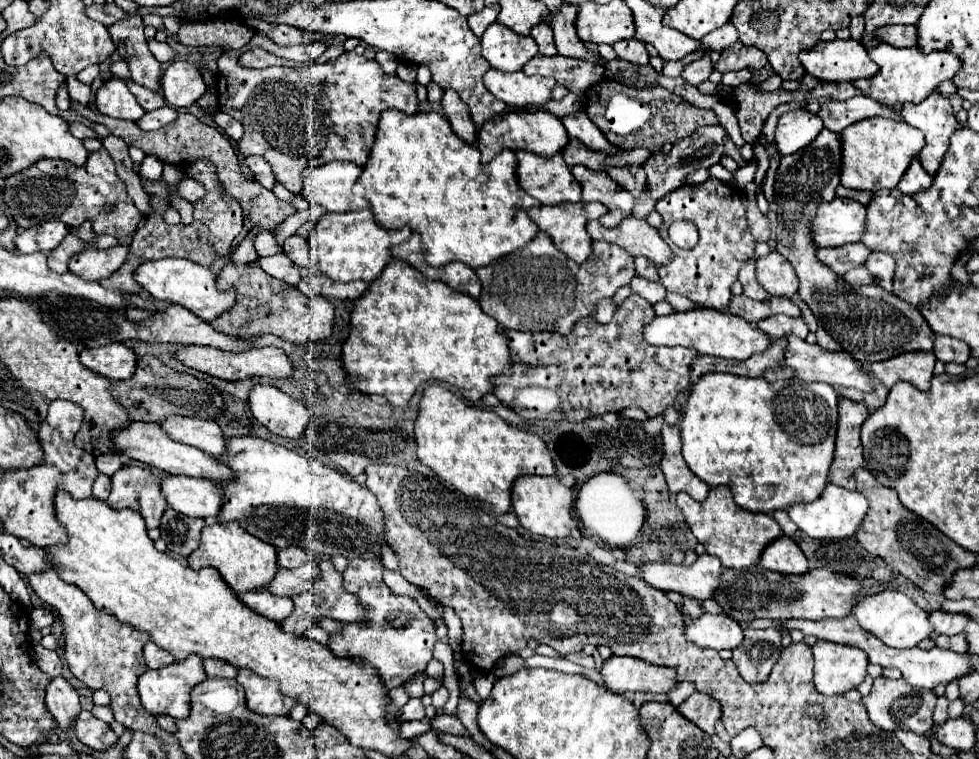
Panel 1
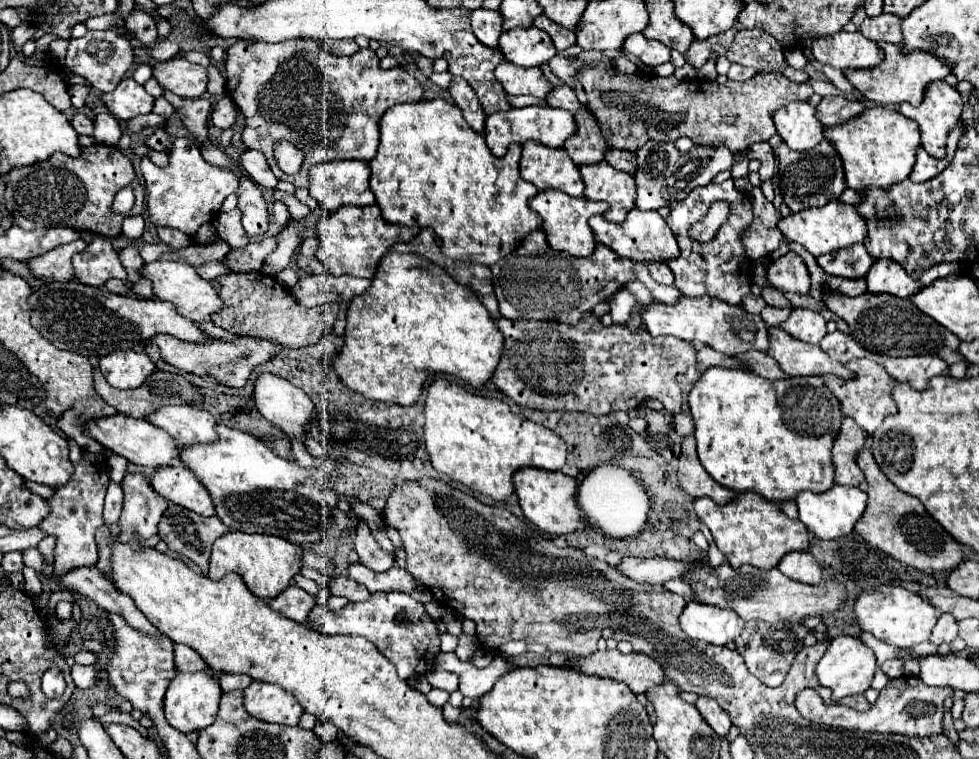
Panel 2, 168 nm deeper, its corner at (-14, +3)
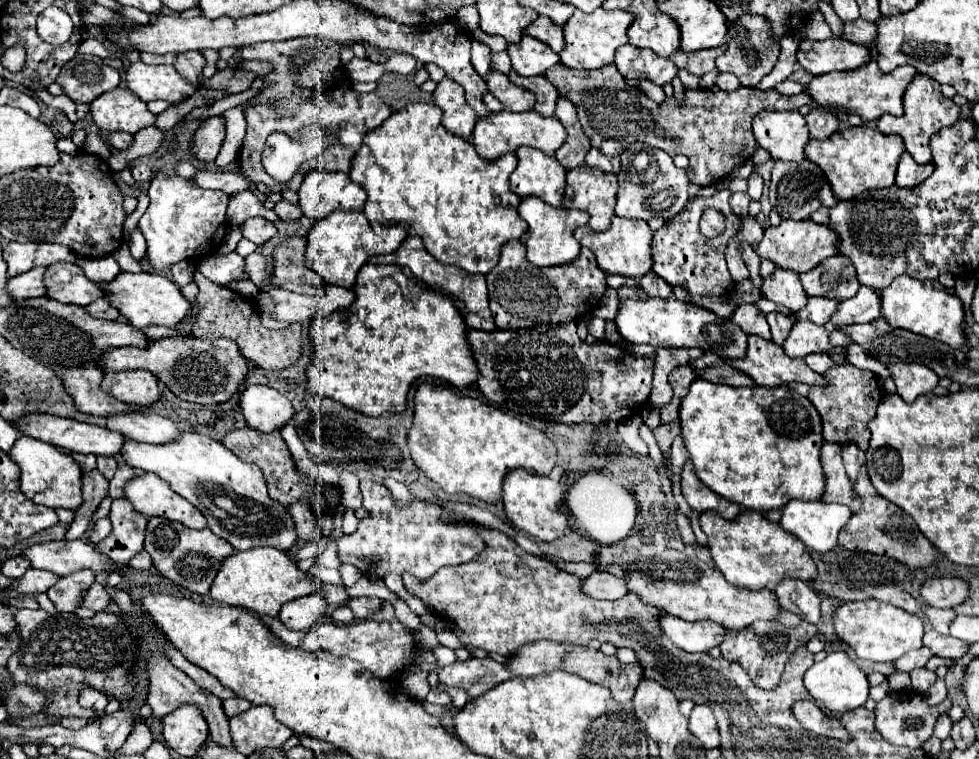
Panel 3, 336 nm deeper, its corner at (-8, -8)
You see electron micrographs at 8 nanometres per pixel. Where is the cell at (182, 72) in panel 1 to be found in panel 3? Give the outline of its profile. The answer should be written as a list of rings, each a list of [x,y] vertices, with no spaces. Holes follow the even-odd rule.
[[[142,61],[128,67],[126,85],[146,103],[154,99],[176,103],[196,91],[180,77],[174,65],[146,65]]]

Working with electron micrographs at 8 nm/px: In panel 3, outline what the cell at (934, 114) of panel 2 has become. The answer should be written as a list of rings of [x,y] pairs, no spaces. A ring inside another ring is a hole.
[[[916,73],[904,91],[904,115],[902,117],[894,117],[894,115],[880,117],[878,129],[886,135],[892,133],[892,135],[902,137],[904,147],[914,157],[914,161],[920,165],[926,165],[932,161],[932,153],[930,153],[930,145],[928,145],[930,135],[936,133],[936,129],[956,123],[956,119],[960,117],[960,111],[962,109],[952,99],[942,95],[938,81],[932,81],[932,77],[928,77],[924,73]]]

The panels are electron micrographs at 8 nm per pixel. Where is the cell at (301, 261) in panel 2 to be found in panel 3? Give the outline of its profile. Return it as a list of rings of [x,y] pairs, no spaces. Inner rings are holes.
[[[290,237],[282,241],[272,255],[272,285],[304,293],[304,295],[316,295],[324,287],[322,277],[308,269],[304,263],[306,253],[306,239],[302,237]]]

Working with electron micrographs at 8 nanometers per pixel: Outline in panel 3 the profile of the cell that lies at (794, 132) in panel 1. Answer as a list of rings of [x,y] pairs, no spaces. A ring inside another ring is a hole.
[[[762,111],[754,117],[756,143],[776,161],[804,161],[808,127],[798,111]]]

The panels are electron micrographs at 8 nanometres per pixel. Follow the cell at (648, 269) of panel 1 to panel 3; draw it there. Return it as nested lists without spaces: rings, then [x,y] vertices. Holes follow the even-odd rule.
[[[652,271],[640,279],[640,285],[644,293],[648,293],[648,297],[660,297],[660,299],[672,297],[672,287],[662,277],[656,277],[656,273]]]

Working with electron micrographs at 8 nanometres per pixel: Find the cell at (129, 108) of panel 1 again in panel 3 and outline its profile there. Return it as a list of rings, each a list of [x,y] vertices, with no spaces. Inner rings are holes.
[[[116,87],[92,101],[92,119],[102,131],[126,131],[138,133],[140,129],[154,125],[156,117],[148,111],[146,103],[130,89]]]

